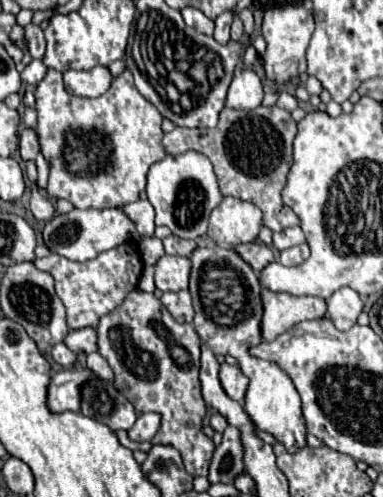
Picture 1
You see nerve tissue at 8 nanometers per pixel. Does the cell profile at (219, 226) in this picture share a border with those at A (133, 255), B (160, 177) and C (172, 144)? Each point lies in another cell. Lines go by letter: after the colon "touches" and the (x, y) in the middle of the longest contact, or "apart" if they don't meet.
A: apart
B: touches (210, 215)
C: touches (250, 202)

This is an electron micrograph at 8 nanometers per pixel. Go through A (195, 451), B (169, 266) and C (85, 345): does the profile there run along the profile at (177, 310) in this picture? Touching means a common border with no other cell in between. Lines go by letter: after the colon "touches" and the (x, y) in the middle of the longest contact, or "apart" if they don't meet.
A: touches (172, 316)
B: touches (175, 292)
C: apart

